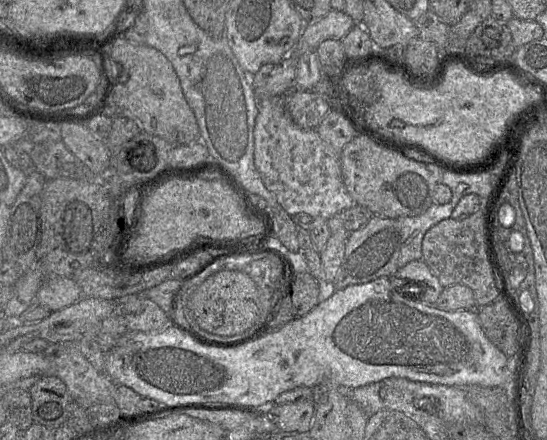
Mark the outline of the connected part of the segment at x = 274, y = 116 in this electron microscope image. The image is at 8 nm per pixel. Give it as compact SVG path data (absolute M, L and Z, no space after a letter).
M286 95L259 101L253 134L255 168L290 216L307 213L328 220L356 205L342 180L341 151L324 142L316 129L303 129L293 122L286 108Z

